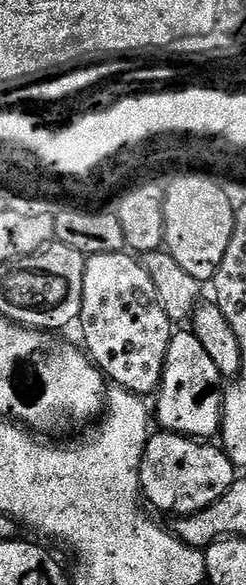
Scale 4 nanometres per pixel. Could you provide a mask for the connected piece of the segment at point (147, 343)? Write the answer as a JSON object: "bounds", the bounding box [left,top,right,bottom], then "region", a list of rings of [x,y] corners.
{"bounds":[77,253,173,396],"region":[[[134,253],[93,254],[87,258],[77,326],[83,329],[82,345],[91,361],[115,381],[112,383],[118,389],[140,396],[158,391],[173,324],[155,294],[150,272]]]}

